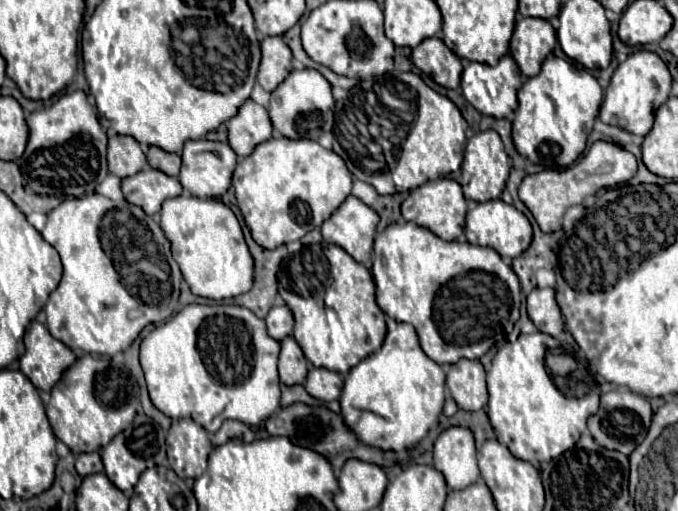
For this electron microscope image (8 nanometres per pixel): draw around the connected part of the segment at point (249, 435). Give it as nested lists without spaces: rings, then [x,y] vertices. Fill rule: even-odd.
[[[225,421],[215,435],[211,433],[211,443],[213,443],[213,445],[223,445],[223,443],[227,443],[231,437],[241,437],[245,443],[249,443],[249,441],[255,439],[253,431],[251,431],[245,423],[241,423],[241,421]]]

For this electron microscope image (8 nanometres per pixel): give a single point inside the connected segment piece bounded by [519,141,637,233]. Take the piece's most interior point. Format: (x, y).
(547, 194)

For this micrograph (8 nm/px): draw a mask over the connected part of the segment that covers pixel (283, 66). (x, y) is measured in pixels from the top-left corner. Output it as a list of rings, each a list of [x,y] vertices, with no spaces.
[[[265,37],[261,41],[261,65],[257,81],[265,91],[275,91],[277,85],[291,73],[291,49],[283,37]]]

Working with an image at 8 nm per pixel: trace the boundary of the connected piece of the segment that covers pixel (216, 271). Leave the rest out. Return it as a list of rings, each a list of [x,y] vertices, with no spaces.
[[[185,195],[165,199],[161,227],[171,241],[173,259],[181,267],[183,279],[189,283],[193,295],[221,301],[243,295],[252,288],[254,260],[235,213],[219,199],[195,199]]]

